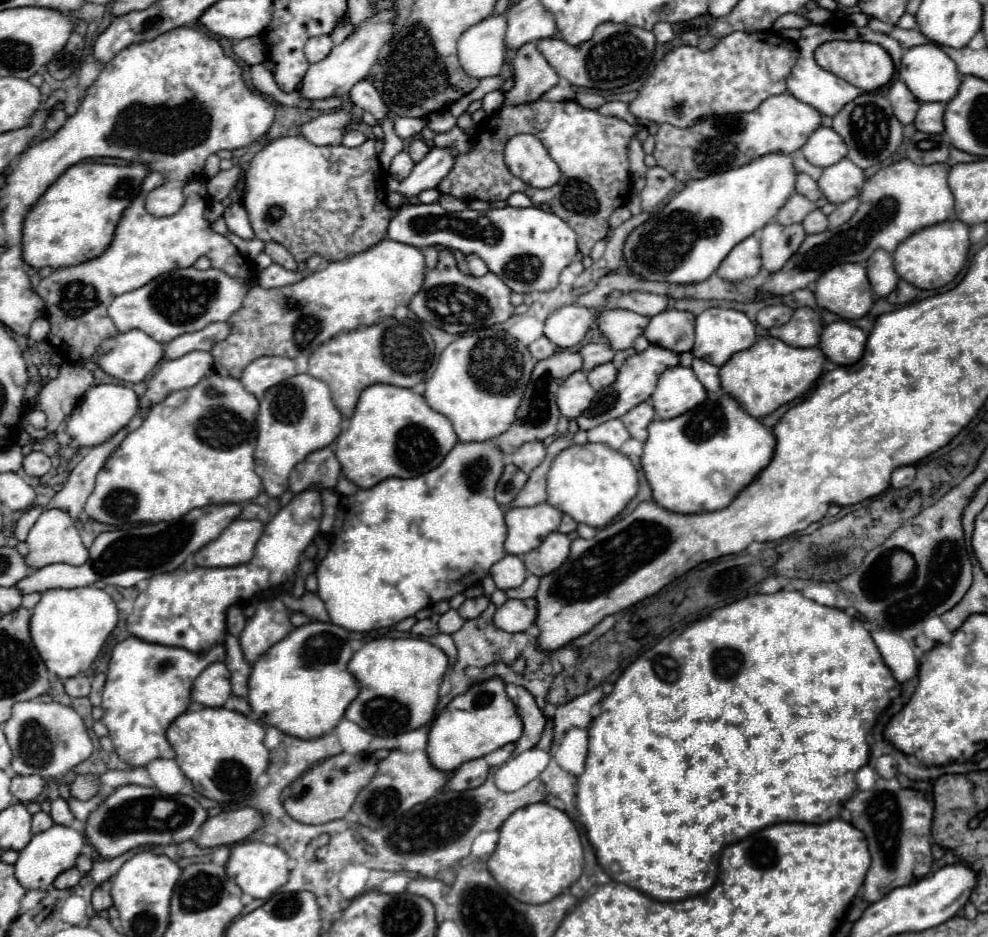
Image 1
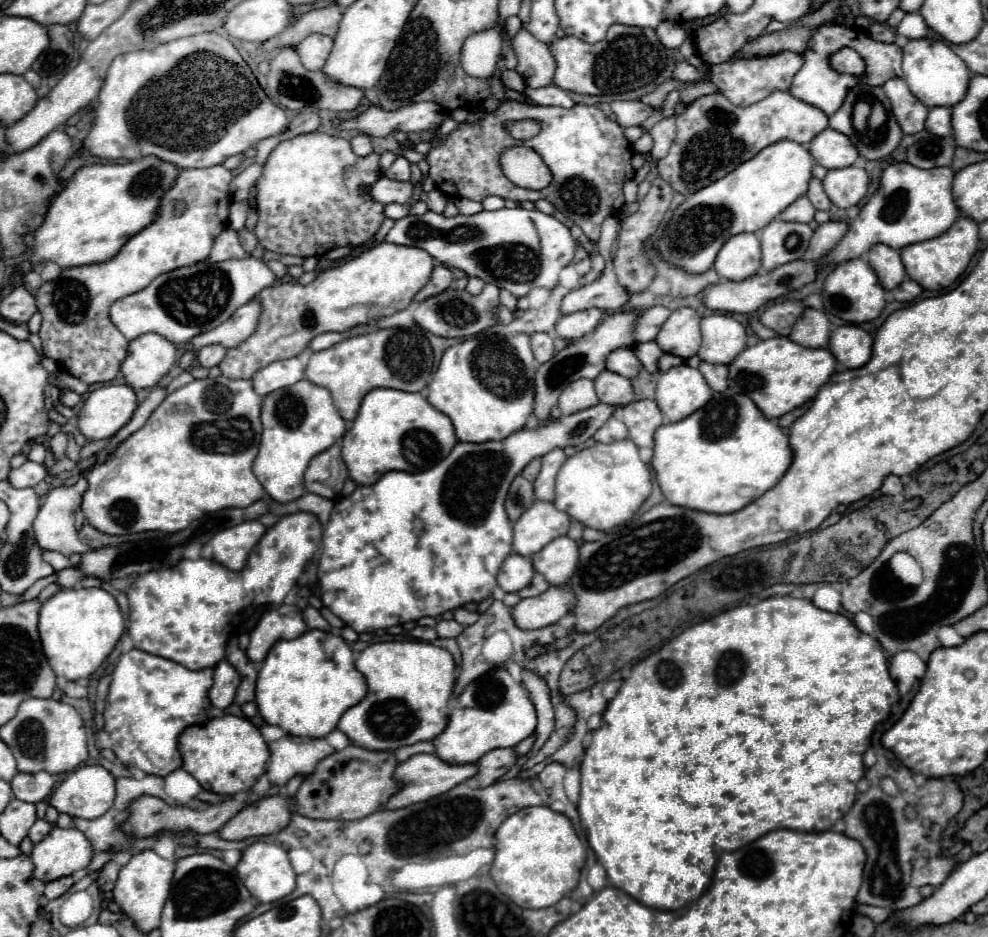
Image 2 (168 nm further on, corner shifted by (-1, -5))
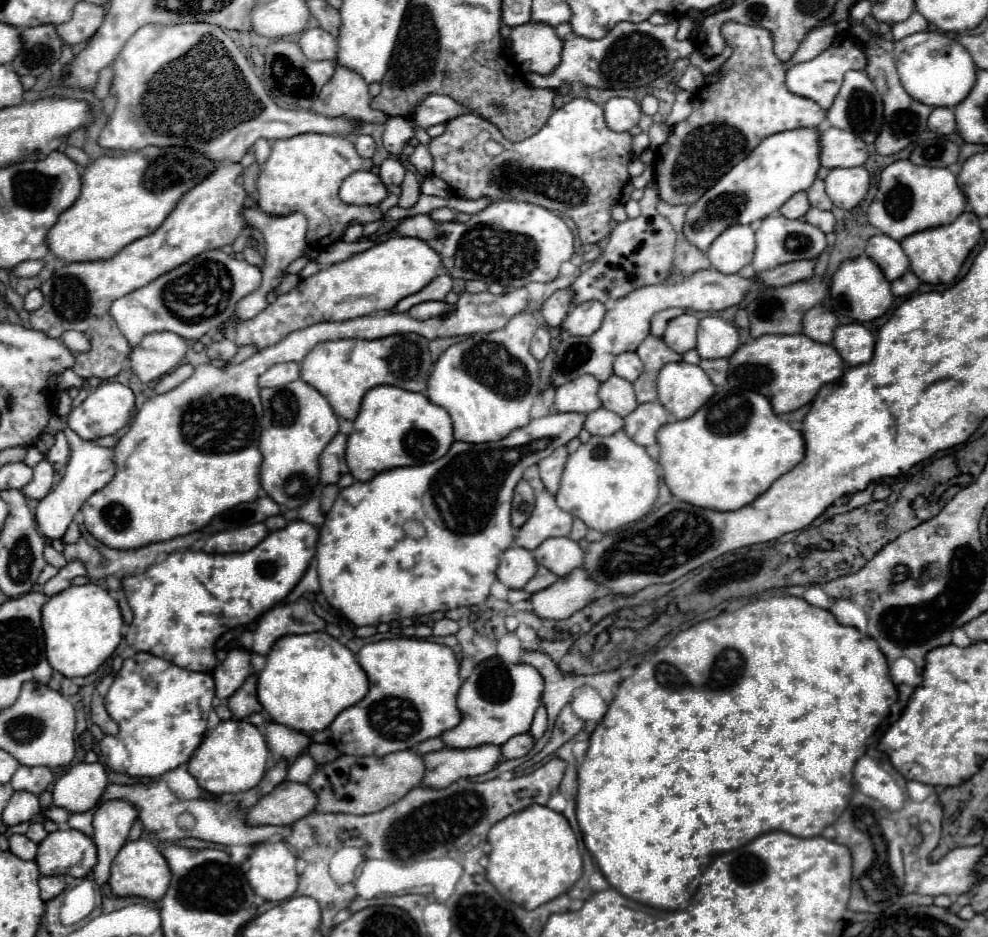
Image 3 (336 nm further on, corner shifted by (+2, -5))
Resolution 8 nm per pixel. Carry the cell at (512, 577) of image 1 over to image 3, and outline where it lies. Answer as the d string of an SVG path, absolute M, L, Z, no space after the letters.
M513 546L501 554L497 568L497 578L509 588L523 588L537 572L537 562L533 554L525 548Z

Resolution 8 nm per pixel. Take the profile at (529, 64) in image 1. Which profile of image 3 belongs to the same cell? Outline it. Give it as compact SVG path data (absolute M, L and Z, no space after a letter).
M527 22L511 30L515 62L523 72L535 72L547 76L561 60L563 40L555 34L555 28L545 22Z

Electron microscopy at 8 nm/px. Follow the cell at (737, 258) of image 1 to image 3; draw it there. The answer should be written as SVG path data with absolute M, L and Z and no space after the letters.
M737 224L723 230L707 250L707 258L713 268L723 274L737 274L751 264L755 250L755 232L751 226Z

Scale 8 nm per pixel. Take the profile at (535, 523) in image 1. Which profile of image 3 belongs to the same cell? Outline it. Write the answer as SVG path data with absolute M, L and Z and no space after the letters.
M543 490L537 494L533 514L525 522L525 526L519 528L517 546L525 550L535 550L545 538L569 536L571 524L573 524L573 516L557 506L553 494Z

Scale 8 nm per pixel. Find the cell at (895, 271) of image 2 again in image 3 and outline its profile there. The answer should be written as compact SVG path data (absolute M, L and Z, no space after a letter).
M875 234L869 238L867 242L867 256L873 258L885 278L889 278L889 282L901 278L907 270L909 270L909 258L905 256L901 244L893 238L889 238L887 234Z

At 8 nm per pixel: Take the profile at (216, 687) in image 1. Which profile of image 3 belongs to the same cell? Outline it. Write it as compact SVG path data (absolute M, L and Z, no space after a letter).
M235 648L227 654L223 664L219 664L213 670L213 680L215 680L215 694L217 698L229 698L233 692L241 688L245 678L255 672L251 664L251 656L247 650Z

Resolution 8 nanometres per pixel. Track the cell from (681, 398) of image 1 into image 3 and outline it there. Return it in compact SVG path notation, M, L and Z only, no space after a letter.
M665 364L657 378L659 402L677 418L693 416L715 392L709 376L695 364Z

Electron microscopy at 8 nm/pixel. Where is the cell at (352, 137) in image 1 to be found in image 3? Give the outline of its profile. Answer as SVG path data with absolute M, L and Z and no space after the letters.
M359 134L359 136L353 138L353 142L355 142L357 152L359 152L363 158L371 158L371 156L375 154L375 142L373 142L371 136L363 136L363 134Z

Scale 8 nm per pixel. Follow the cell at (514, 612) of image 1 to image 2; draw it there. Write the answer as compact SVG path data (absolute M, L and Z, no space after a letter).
M550 586L544 594L524 598L512 608L512 620L520 630L536 630L558 622L570 612L574 594L568 586Z

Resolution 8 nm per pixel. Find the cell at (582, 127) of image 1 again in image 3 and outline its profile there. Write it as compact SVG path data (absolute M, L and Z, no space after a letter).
M575 98L557 108L537 134L521 142L505 140L497 126L477 114L463 114L447 122L445 134L433 138L429 150L433 156L433 174L445 180L457 196L467 200L523 200L565 214L577 224L583 244L597 244L611 234L611 210L619 204L621 190L629 182L627 164L633 158L631 134L609 130L603 108L587 98Z

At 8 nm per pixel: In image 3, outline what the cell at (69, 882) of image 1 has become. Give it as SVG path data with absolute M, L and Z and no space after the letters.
M39 876L41 900L47 902L65 890L65 876Z

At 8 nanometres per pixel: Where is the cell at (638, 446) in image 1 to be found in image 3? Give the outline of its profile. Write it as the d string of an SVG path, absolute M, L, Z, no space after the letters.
M659 402L639 404L629 416L625 416L625 432L637 444L651 446L655 444L657 430L671 420L671 414Z

